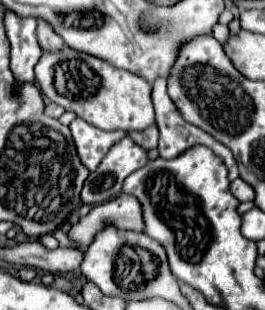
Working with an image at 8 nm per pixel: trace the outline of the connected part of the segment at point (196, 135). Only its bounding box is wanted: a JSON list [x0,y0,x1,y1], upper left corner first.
[152,79,238,181]

